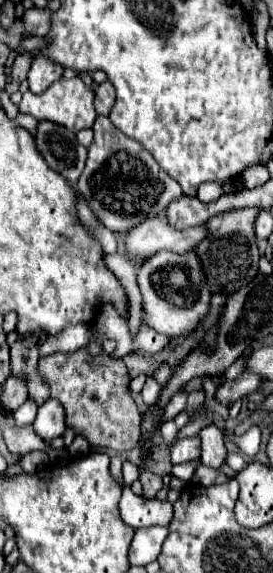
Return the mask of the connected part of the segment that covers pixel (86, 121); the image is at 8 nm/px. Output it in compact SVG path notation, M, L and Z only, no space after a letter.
M73 77L73 79L59 79L55 81L45 93L41 95L35 95L31 91L25 91L23 93L23 99L21 99L21 105L19 105L19 111L21 113L29 113L33 115L35 119L49 119L49 121L55 121L71 131L81 131L81 129L89 129L93 127L95 119L97 119L97 113L95 113L95 107L93 107L93 99L95 99L95 93L91 87L87 87L83 83L81 77Z

